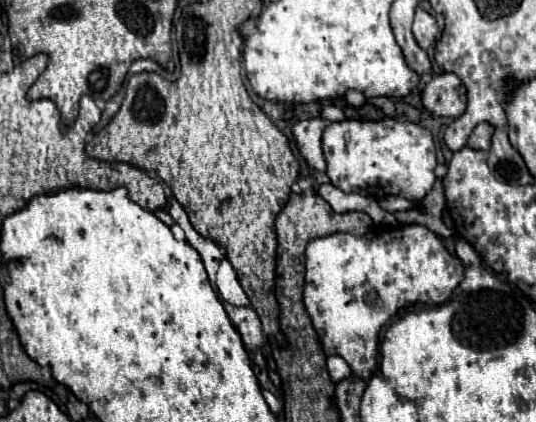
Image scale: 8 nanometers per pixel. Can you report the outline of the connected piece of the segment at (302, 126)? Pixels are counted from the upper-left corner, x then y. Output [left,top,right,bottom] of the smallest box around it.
[293,117,327,171]

